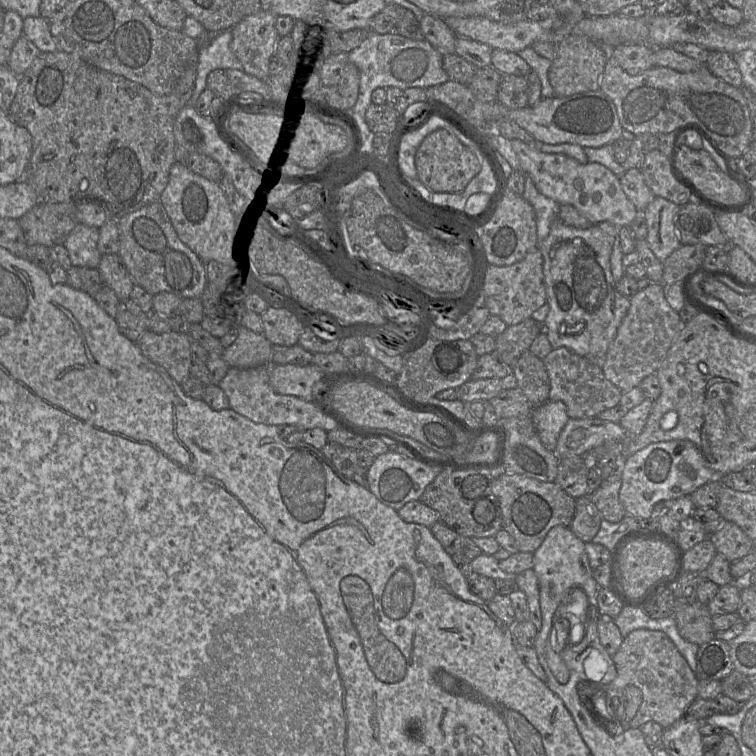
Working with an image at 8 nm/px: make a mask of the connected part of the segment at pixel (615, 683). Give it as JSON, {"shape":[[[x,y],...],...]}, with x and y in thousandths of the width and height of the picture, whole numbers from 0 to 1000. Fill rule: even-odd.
{"shape":[[[841,832],[833,836],[825,844],[817,861],[811,866],[811,874],[815,881],[816,894],[811,901],[800,905],[798,913],[791,913],[788,922],[783,925],[783,929],[790,930],[794,937],[790,940],[803,952],[815,947],[813,943],[806,942],[812,939],[803,939],[806,931],[825,930],[824,947],[811,955],[811,958],[816,958],[811,972],[823,971],[833,963],[848,963],[857,954],[865,954],[878,964],[884,963],[909,946],[909,938],[923,923],[925,899],[922,893],[915,888],[890,848],[877,835]]]}

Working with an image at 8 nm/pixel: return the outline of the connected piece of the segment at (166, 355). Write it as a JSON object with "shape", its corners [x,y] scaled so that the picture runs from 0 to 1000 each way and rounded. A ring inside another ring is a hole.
{"shape":[[[193,438],[180,454],[194,475],[214,485],[234,507],[251,497],[255,476],[247,440]]]}

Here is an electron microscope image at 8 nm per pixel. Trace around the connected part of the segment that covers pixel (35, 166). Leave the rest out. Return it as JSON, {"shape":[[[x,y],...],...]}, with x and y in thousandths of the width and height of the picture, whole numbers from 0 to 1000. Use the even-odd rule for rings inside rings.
{"shape":[[[78,63],[69,69],[52,69],[41,87],[32,98],[25,101],[22,122],[11,144],[15,157],[24,165],[34,169],[42,180],[42,205],[32,235],[46,251],[52,267],[102,269],[107,266],[127,266],[138,272],[144,290],[155,291],[193,271],[212,266],[213,258],[222,245],[228,218],[231,216],[233,184],[230,180],[230,163],[238,146],[251,138],[258,104],[259,89],[250,89],[239,99],[226,123],[208,126],[181,108],[127,90],[106,75]]]}

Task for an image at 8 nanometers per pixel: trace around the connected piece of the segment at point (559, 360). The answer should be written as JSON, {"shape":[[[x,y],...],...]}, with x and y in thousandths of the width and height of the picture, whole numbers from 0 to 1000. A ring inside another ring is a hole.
{"shape":[[[741,459],[731,462],[717,476],[728,504],[725,530],[743,530],[753,553],[783,553],[820,534],[823,517],[800,499],[792,483],[779,475]]]}

